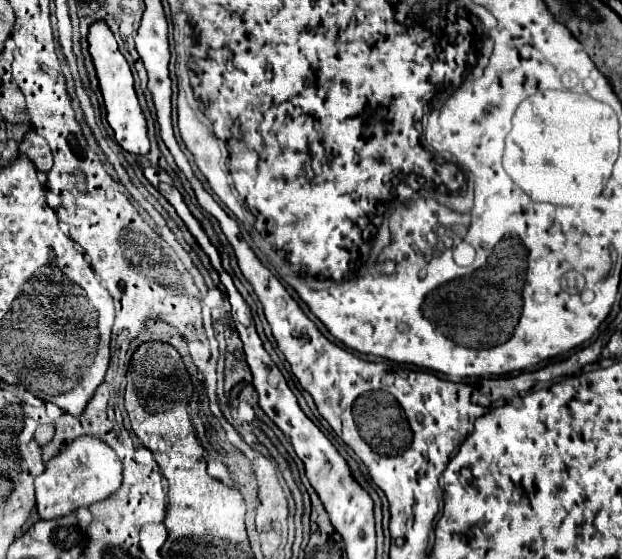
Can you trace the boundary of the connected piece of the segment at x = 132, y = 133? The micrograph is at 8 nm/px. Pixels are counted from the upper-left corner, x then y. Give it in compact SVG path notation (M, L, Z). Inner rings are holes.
M93 23L89 29L89 51L97 69L99 87L103 93L107 121L115 131L115 141L133 155L147 155L149 153L149 137L147 137L147 121L139 107L135 89L133 89L133 75L125 61L125 57L117 49L117 41L105 23Z

